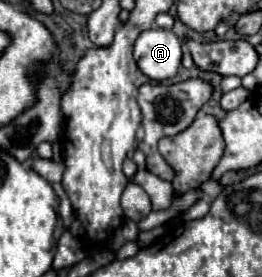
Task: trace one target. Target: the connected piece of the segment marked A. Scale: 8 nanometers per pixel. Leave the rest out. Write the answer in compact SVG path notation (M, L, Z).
M151 27L137 37L133 57L139 69L153 81L165 81L177 75L181 65L181 41L169 29Z

